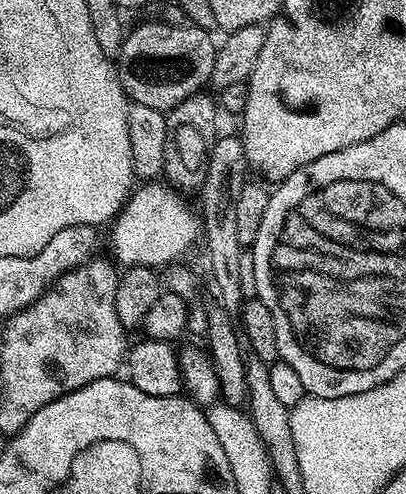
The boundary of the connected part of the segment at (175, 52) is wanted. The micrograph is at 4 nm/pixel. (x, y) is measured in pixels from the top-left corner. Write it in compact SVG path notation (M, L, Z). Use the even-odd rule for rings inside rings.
M160 19L146 21L143 25L136 26L131 33L129 30L125 34L122 51L116 58L116 72L127 98L136 105L169 111L186 101L193 93L199 92L209 82L214 70L216 41L210 37L212 36L207 30L193 23L168 26Z

